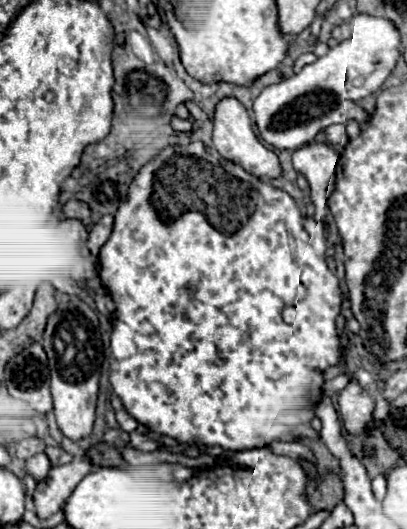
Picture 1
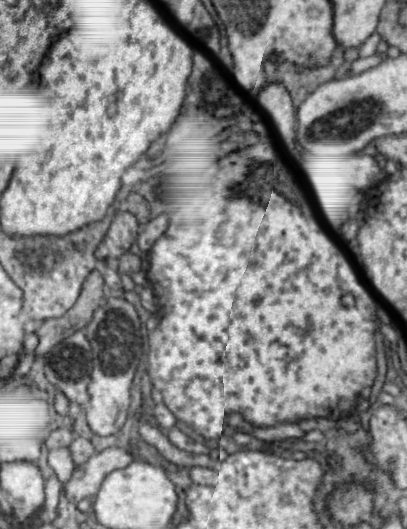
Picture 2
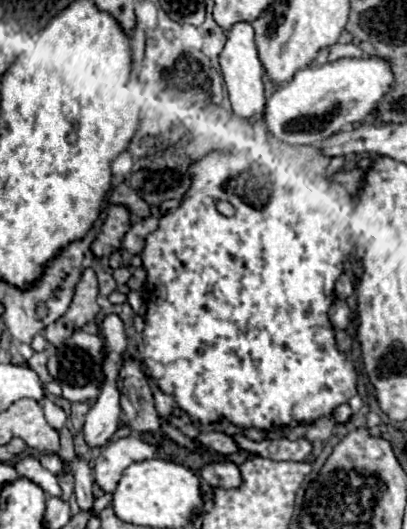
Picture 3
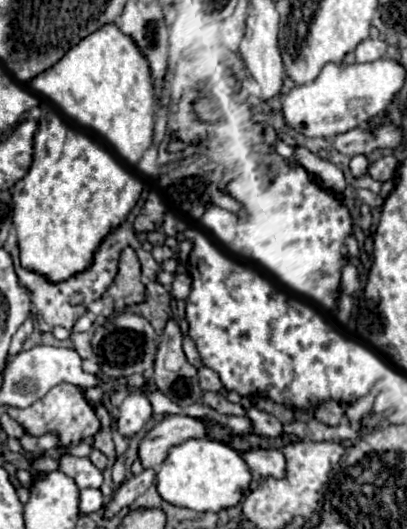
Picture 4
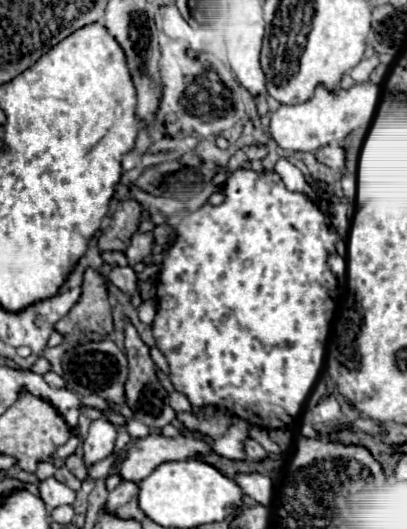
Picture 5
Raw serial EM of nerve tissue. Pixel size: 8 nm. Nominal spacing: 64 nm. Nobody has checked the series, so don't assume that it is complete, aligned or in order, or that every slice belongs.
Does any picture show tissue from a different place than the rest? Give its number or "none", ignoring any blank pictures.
none

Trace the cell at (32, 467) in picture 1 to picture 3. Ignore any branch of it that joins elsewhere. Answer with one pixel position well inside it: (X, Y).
(54, 463)

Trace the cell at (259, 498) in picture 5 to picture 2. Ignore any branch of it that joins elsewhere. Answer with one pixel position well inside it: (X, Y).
(201, 476)

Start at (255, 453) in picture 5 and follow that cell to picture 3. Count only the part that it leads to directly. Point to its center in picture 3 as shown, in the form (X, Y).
(223, 444)

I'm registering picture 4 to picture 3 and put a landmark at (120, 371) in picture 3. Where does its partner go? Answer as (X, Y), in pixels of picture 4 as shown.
(159, 348)

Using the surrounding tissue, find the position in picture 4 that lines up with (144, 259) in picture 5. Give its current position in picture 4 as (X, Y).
(182, 237)

